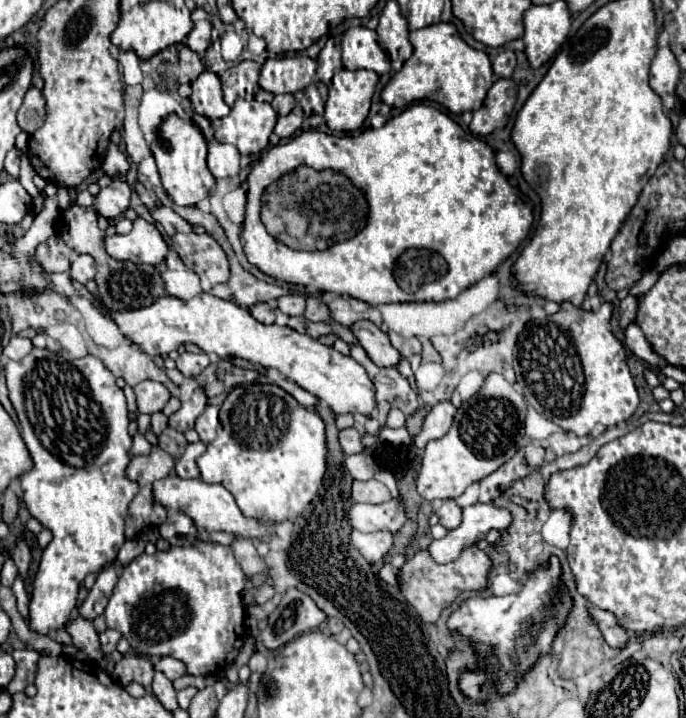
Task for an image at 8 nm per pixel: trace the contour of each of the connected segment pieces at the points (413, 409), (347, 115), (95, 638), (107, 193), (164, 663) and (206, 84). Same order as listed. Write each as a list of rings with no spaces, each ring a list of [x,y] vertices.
[[[349,345],[351,357],[361,363],[377,389],[377,419],[385,419],[391,407],[401,409],[405,415],[415,415],[421,409],[417,393],[411,389],[409,381],[399,375],[397,369],[377,367],[365,353],[361,345]]]
[[[341,69],[329,83],[325,121],[331,131],[355,131],[363,125],[379,75],[367,69]]]
[[[79,617],[79,619],[67,623],[67,631],[73,637],[73,645],[77,645],[89,659],[93,659],[93,661],[101,661],[103,659],[99,635],[93,629],[93,623],[89,623],[87,619]]]
[[[113,179],[113,183],[105,189],[101,189],[101,193],[97,197],[93,197],[89,191],[80,191],[75,203],[87,207],[89,211],[97,209],[107,219],[115,219],[127,211],[129,201],[131,201],[129,185],[125,181]]]
[[[161,657],[161,659],[155,663],[155,669],[157,669],[157,671],[163,671],[171,681],[187,675],[185,663],[179,661],[179,659],[175,659],[175,657]]]
[[[203,71],[193,83],[193,93],[191,93],[191,103],[193,111],[199,115],[205,115],[209,119],[221,119],[229,115],[229,105],[223,101],[223,91],[221,91],[221,81],[215,73]]]

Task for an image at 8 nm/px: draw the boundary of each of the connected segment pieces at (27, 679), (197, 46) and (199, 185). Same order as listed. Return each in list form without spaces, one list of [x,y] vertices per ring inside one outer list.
[[[29,649],[29,651],[13,651],[15,663],[17,663],[17,673],[13,677],[13,681],[7,685],[7,691],[13,695],[17,691],[25,691],[25,687],[29,683],[35,681],[37,675],[37,661],[41,657],[39,651]]]
[[[197,7],[191,13],[191,19],[195,23],[193,31],[187,35],[187,45],[189,49],[193,49],[195,53],[203,55],[205,49],[211,45],[211,15],[207,11],[203,11],[201,7]]]
[[[169,113],[159,127],[157,139],[151,143],[151,153],[157,161],[161,183],[177,205],[195,205],[197,201],[209,197],[209,189],[215,185],[215,177],[207,169],[205,137],[193,123],[181,119],[177,113]]]

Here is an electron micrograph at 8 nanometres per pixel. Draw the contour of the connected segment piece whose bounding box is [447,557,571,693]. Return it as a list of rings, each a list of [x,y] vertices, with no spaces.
[[[549,559],[547,567],[539,567],[537,575],[529,575],[525,579],[523,589],[519,595],[505,595],[505,597],[471,597],[467,599],[453,615],[449,617],[447,625],[453,631],[473,639],[477,651],[481,655],[495,653],[501,661],[499,669],[499,689],[509,693],[515,685],[515,679],[527,671],[535,659],[543,653],[549,653],[553,635],[557,635],[557,627],[565,623],[565,615],[569,613],[569,595],[567,589],[561,585],[561,567],[559,559]]]

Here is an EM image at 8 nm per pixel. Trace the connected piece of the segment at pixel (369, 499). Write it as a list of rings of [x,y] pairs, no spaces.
[[[353,481],[353,503],[385,503],[391,499],[389,489],[377,481]]]

